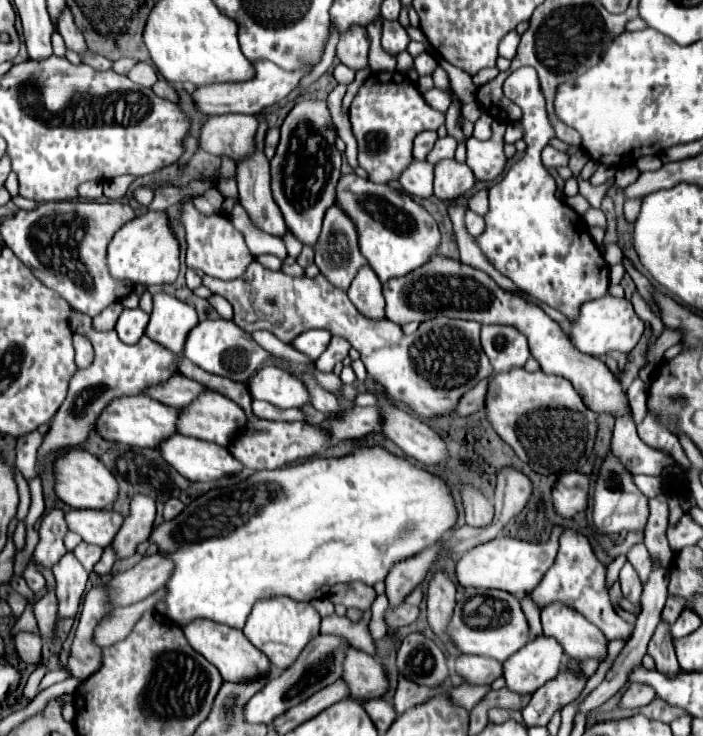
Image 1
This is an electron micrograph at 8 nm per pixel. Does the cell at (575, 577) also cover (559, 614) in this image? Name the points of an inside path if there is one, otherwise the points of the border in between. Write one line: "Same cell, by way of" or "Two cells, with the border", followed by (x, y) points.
Two cells, with the border (541, 609), (555, 602), (567, 604), (567, 607), (575, 608), (575, 611), (580, 612), (586, 620), (597, 626), (609, 641)

